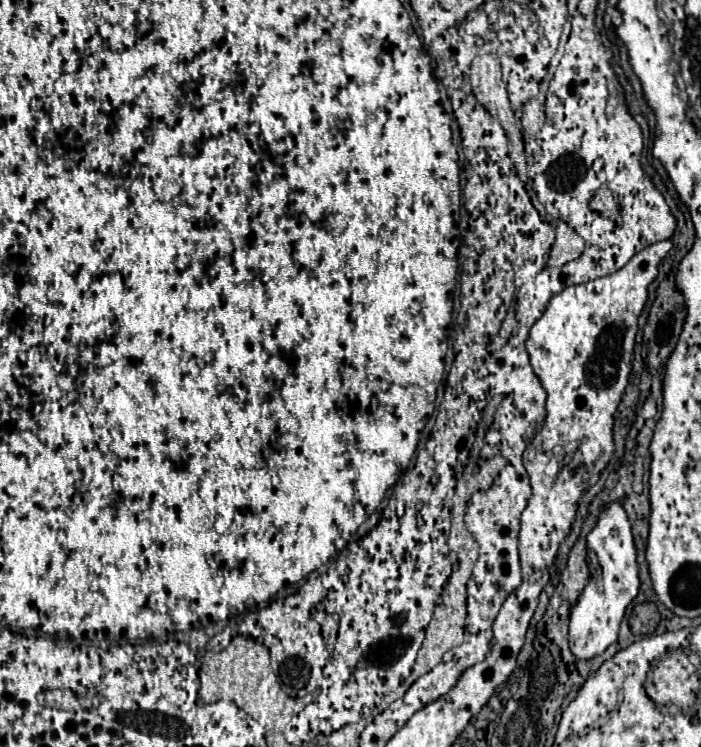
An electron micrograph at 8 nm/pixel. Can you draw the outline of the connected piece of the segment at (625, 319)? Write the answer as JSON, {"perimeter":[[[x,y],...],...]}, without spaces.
{"perimeter":[[[670,240],[656,242],[638,252],[618,272],[562,290],[532,326],[526,348],[530,364],[548,394],[548,416],[534,440],[536,450],[542,450],[544,440],[552,440],[552,436],[560,440],[568,432],[572,442],[592,446],[604,456],[604,460],[588,464],[592,472],[602,472],[608,466],[614,454],[614,414],[632,372],[638,318],[648,300],[648,286],[658,276],[658,264],[670,248]]]}

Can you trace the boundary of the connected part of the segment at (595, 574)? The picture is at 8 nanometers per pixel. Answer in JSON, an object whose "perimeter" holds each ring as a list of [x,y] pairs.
{"perimeter":[[[608,504],[602,510],[596,528],[586,540],[592,578],[570,612],[570,650],[578,660],[590,660],[618,640],[624,612],[640,590],[636,546],[630,532],[630,522],[620,504]]]}

